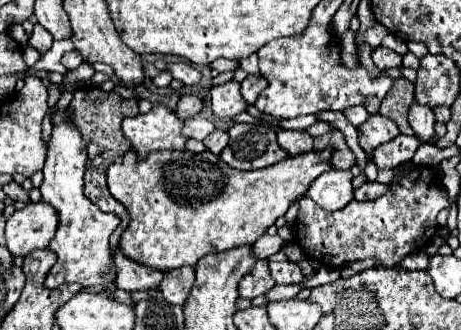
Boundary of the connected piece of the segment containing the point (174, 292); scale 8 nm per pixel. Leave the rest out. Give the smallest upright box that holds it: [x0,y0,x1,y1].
[160,267,196,305]

